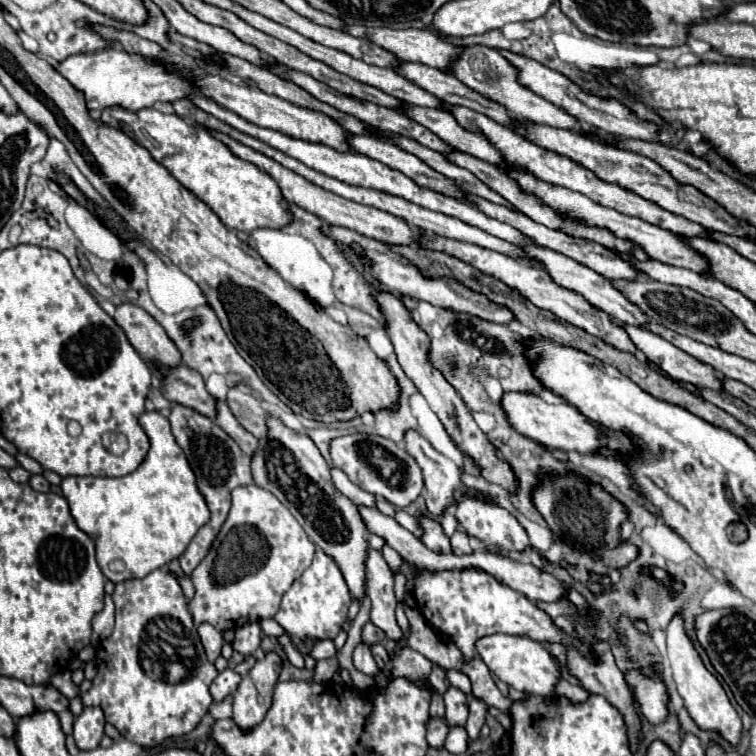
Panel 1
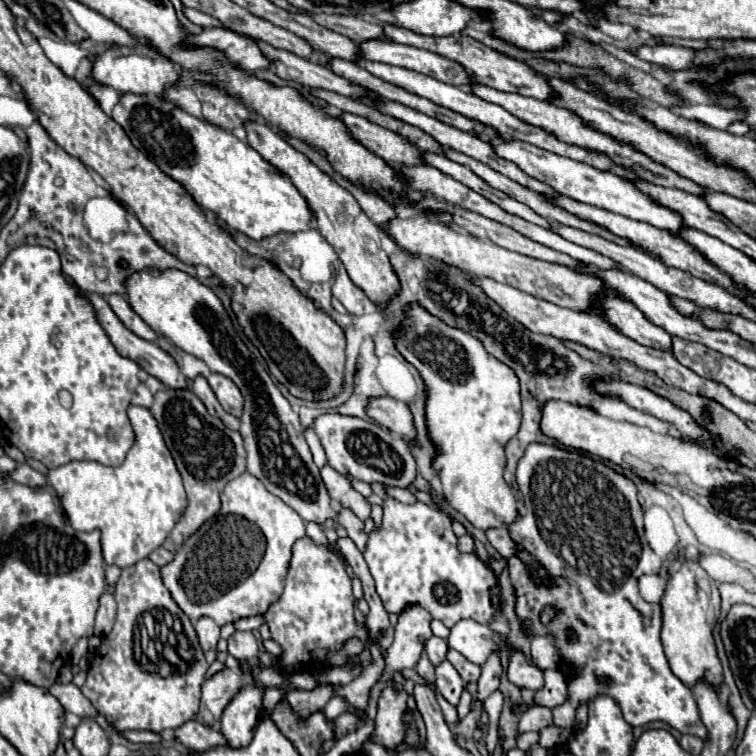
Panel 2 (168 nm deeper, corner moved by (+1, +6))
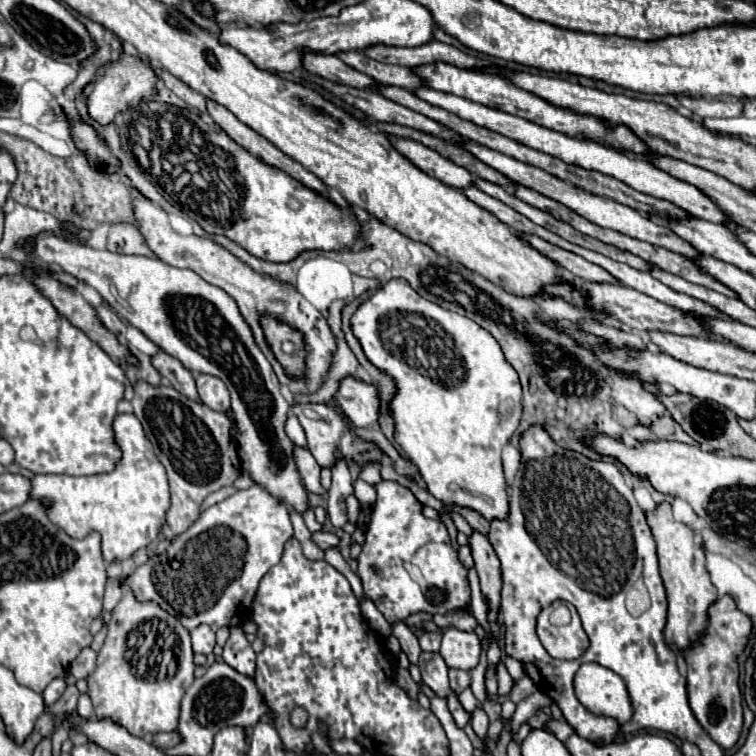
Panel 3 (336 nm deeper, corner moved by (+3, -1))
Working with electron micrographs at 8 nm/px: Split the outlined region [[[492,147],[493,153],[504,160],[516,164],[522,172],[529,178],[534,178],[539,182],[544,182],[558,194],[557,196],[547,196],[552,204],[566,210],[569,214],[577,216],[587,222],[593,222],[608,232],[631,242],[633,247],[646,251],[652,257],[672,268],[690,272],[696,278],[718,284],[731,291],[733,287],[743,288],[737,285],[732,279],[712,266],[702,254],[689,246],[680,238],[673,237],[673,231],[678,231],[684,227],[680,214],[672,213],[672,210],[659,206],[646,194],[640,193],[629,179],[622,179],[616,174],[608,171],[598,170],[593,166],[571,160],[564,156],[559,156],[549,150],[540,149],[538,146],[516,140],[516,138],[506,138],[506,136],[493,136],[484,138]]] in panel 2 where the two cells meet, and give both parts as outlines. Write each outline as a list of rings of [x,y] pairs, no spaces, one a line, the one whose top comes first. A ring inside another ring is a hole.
[[[497,135],[484,139],[492,147],[493,153],[496,153],[497,157],[516,164],[529,178],[544,182],[545,185],[550,186],[559,195],[574,198],[576,201],[585,202],[585,204],[596,206],[603,210],[610,210],[615,214],[622,214],[622,216],[632,218],[632,220],[652,224],[652,226],[660,230],[670,231],[671,233],[684,227],[680,214],[672,213],[672,210],[657,205],[656,202],[652,201],[652,198],[640,193],[640,190],[637,190],[629,179],[622,179],[616,174],[598,170],[593,166],[584,164],[584,162],[559,156],[549,152],[549,150],[543,150],[538,146],[528,144],[528,142],[516,140],[516,138]]]
[[[558,194],[557,196],[547,196],[547,199],[552,202],[552,204],[562,208],[562,210],[566,210],[569,214],[577,216],[577,218],[582,220],[587,220],[587,222],[593,222],[601,226],[601,228],[605,228],[608,232],[614,234],[614,236],[631,242],[633,247],[646,251],[647,254],[656,257],[656,259],[666,264],[666,266],[690,272],[690,274],[696,276],[696,278],[706,280],[706,282],[712,281],[712,283],[718,284],[718,286],[722,286],[728,291],[731,291],[733,287],[743,288],[743,286],[734,283],[728,275],[723,274],[720,270],[717,270],[716,267],[712,266],[712,264],[710,264],[702,254],[697,253],[692,246],[681,241],[680,238],[673,237],[673,233],[670,231],[660,230],[652,226],[652,224],[632,220],[632,218],[627,218],[622,216],[622,214],[615,214],[610,212],[610,210],[603,210],[596,206],[585,204],[585,202],[576,201],[574,198],[569,198],[568,196]]]

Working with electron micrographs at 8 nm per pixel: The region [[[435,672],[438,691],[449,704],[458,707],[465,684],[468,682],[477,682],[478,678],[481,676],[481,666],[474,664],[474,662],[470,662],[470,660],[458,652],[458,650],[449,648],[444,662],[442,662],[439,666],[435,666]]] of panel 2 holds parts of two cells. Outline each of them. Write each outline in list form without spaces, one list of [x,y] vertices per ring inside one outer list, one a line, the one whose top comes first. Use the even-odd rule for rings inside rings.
[[[449,648],[445,660],[448,660],[448,662],[456,668],[456,671],[460,674],[465,683],[477,682],[481,676],[481,666],[470,662],[470,660],[458,652],[458,650]]]
[[[448,660],[435,666],[435,672],[438,691],[449,704],[458,707],[466,683]]]

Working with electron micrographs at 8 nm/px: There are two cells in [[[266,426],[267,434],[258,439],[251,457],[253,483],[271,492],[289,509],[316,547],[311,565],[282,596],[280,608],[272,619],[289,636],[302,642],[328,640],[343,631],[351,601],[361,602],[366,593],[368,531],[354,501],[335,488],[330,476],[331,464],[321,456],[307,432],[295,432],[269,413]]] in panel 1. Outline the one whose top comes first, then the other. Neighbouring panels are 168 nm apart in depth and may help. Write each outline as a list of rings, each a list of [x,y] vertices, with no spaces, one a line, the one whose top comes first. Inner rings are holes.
[[[269,413],[266,426],[267,434],[258,439],[256,451],[251,457],[253,483],[271,492],[289,509],[315,547],[321,548],[339,565],[352,599],[361,602],[367,588],[365,557],[368,531],[357,505],[335,488],[330,476],[331,464],[321,456],[307,432],[295,432],[278,416]]]
[[[316,547],[311,565],[297,578],[282,596],[273,620],[293,638],[315,643],[339,635],[347,620],[352,596],[339,565],[331,556]]]

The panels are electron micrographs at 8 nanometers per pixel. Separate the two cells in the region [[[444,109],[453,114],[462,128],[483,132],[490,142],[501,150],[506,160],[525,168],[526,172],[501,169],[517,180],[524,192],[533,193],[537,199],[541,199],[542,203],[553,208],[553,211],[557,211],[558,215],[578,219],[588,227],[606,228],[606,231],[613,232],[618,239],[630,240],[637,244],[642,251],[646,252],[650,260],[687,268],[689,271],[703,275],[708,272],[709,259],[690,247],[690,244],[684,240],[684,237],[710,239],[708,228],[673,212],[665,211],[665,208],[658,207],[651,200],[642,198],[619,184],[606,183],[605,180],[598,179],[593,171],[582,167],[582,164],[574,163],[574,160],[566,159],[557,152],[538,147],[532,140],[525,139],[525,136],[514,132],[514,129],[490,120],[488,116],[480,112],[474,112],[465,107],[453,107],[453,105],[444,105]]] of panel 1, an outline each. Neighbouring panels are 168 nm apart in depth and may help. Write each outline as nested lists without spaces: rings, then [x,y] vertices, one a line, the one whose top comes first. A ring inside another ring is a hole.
[[[444,105],[444,109],[453,114],[462,128],[483,132],[490,142],[501,150],[506,160],[522,166],[525,168],[525,171],[543,182],[574,190],[603,206],[607,206],[607,208],[613,208],[613,210],[627,214],[627,216],[641,218],[645,222],[656,224],[660,228],[681,235],[681,237],[710,239],[710,230],[702,227],[701,224],[686,220],[683,216],[673,214],[673,212],[665,211],[665,208],[658,207],[651,200],[642,198],[635,192],[622,188],[619,184],[606,183],[605,180],[598,179],[598,176],[594,175],[593,171],[582,167],[582,164],[574,163],[574,160],[566,159],[565,156],[558,155],[557,152],[546,151],[545,148],[538,147],[532,140],[525,139],[525,136],[514,132],[514,129],[507,128],[495,122],[495,120],[490,120],[488,116],[484,116],[480,112],[474,112],[465,107],[453,107],[453,105]]]
[[[501,168],[508,176],[511,176],[514,180],[517,180],[519,186],[521,186],[524,192],[533,193],[537,196],[537,199],[541,199],[542,203],[547,204],[553,211],[557,211],[558,215],[563,217],[570,216],[570,219],[578,219],[579,222],[586,224],[588,227],[606,228],[606,231],[613,232],[618,239],[630,240],[635,243],[646,252],[650,260],[656,260],[663,264],[669,264],[670,266],[678,266],[689,269],[689,271],[697,272],[699,274],[706,275],[709,268],[709,259],[706,256],[701,255],[695,248],[690,247],[690,244],[684,237],[679,234],[670,232],[669,230],[658,227],[656,224],[651,224],[636,218],[634,216],[627,216],[613,210],[613,208],[607,208],[591,200],[591,198],[575,192],[574,190],[568,190],[561,186],[555,186],[554,184],[548,184],[539,180],[536,176],[526,172],[517,170],[511,170],[507,168]]]

